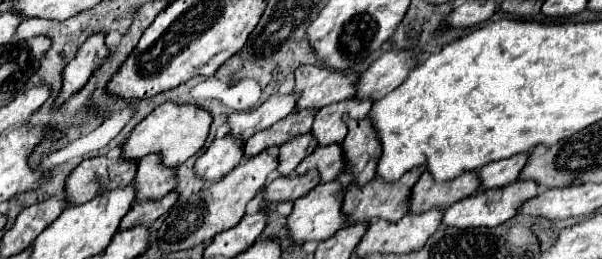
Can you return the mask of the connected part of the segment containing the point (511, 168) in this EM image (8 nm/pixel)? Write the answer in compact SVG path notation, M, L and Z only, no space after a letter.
M519 154L519 156L511 156L507 160L499 160L495 164L483 166L477 172L479 182L481 182L479 192L489 190L489 188L503 188L503 186L511 184L513 180L519 178L519 172L525 162L527 162L527 154Z

